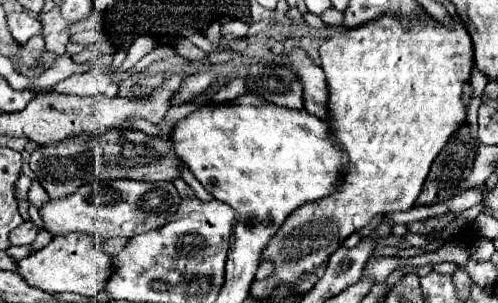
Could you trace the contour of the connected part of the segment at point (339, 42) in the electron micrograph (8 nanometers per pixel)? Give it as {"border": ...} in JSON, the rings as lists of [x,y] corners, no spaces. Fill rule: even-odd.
{"border":[[[381,17],[349,29],[343,35],[337,33],[329,37],[321,45],[319,53],[329,89],[329,133],[343,151],[347,151],[351,167],[347,167],[347,173],[341,177],[335,193],[297,207],[263,249],[261,261],[273,263],[273,275],[267,277],[273,287],[295,283],[301,275],[317,271],[327,255],[337,251],[349,235],[367,227],[375,215],[409,211],[423,189],[431,163],[453,131],[465,121],[461,91],[473,67],[473,45],[459,19],[445,25],[439,21],[409,23],[395,17]]]}

